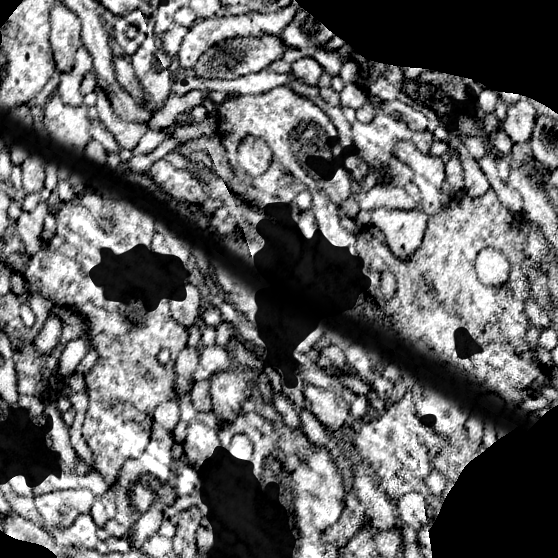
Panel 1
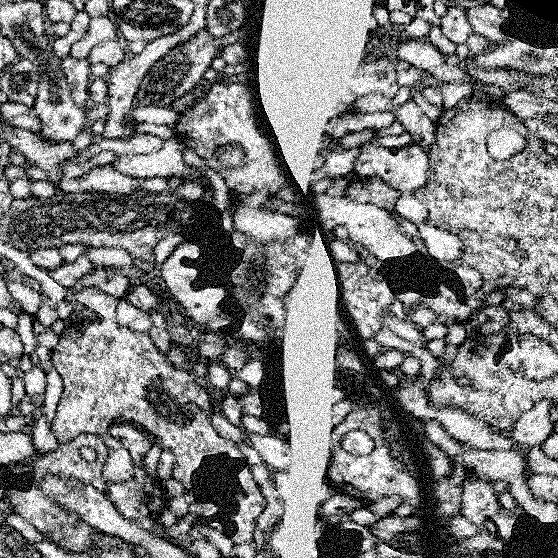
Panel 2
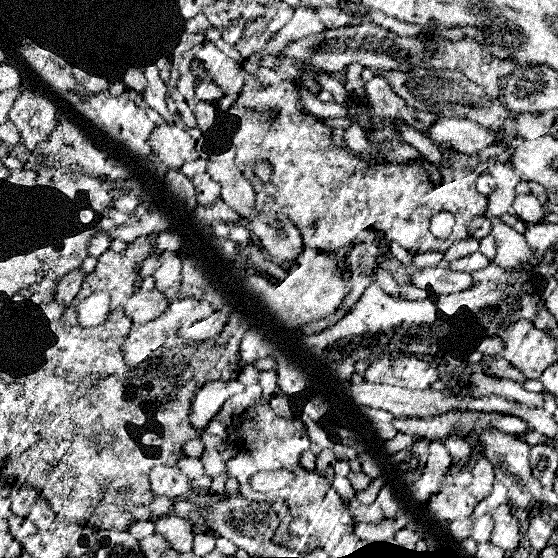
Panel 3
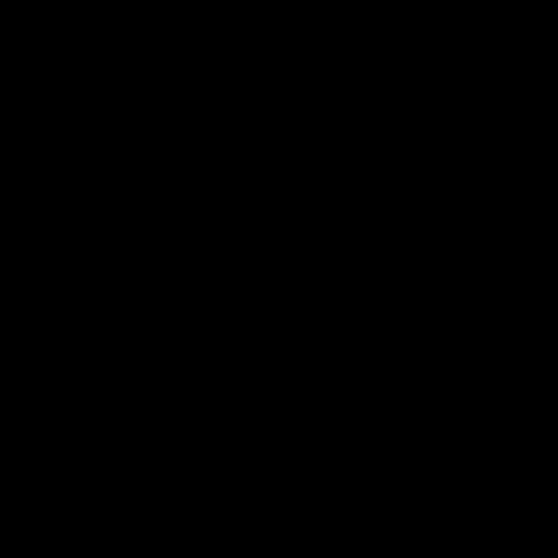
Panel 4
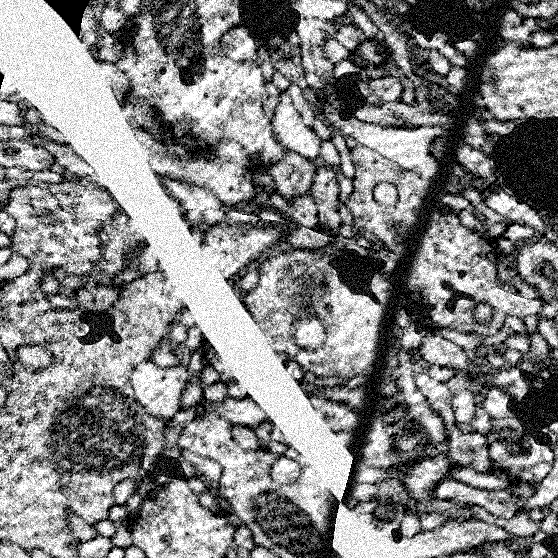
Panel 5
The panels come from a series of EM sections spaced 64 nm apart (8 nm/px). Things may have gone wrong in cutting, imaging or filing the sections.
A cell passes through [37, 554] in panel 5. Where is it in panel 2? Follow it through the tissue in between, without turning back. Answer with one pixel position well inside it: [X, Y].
[475, 44]

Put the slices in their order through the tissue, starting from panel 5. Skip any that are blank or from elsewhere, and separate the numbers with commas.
5, 3, 1, 2

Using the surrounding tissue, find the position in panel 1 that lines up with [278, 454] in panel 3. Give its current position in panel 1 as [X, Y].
[385, 134]

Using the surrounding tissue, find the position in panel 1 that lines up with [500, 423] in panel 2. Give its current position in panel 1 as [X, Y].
[397, 496]

